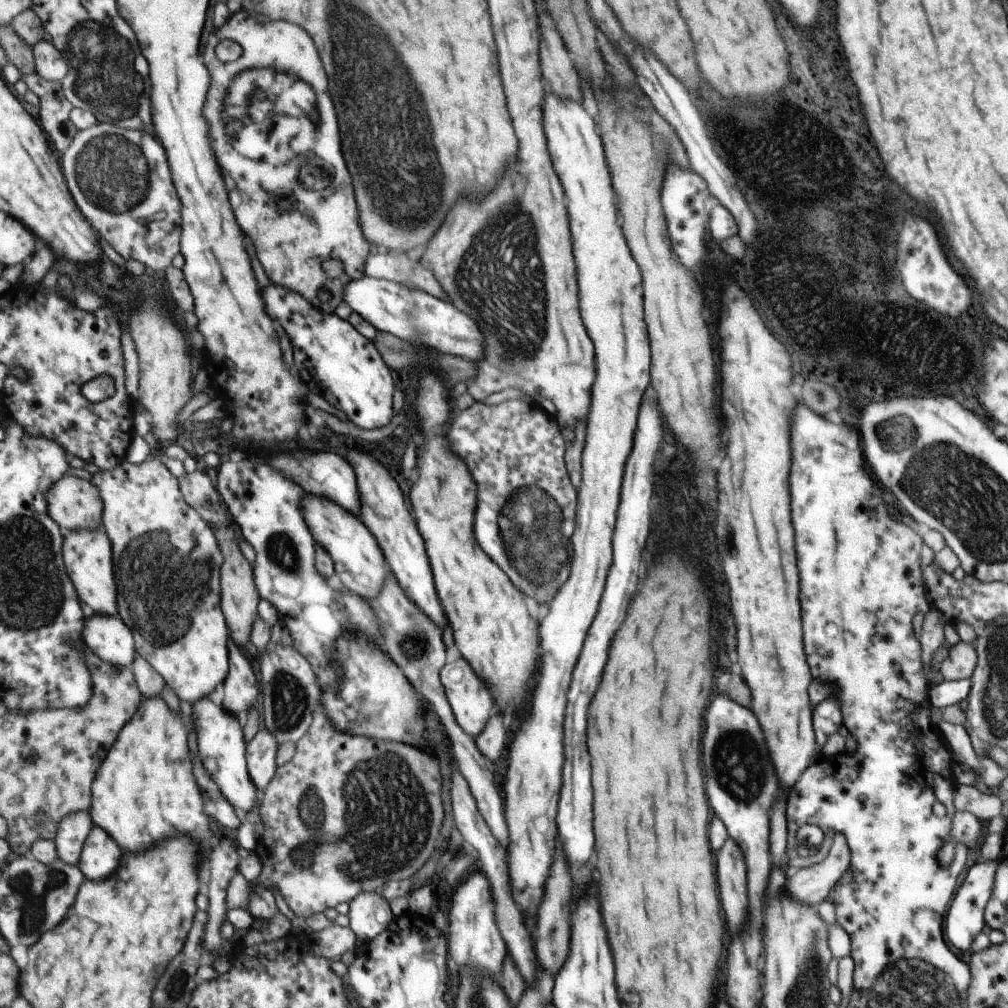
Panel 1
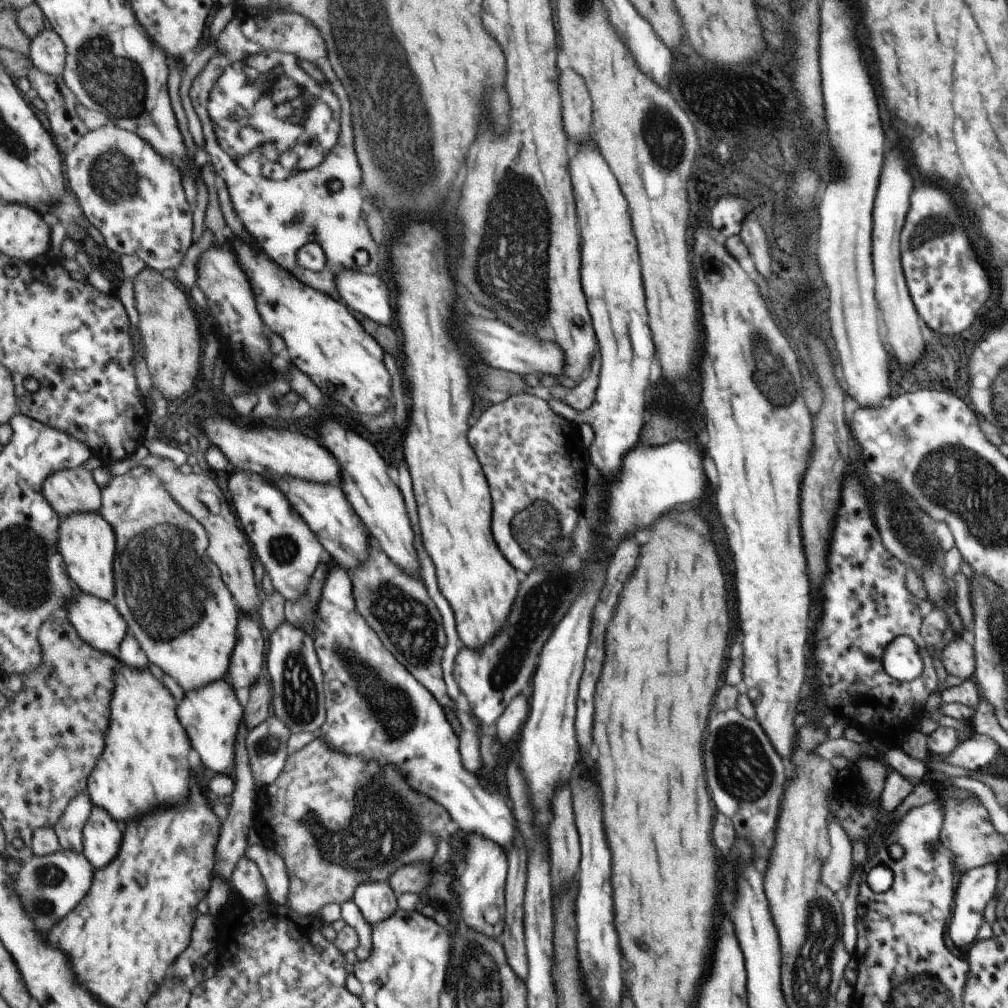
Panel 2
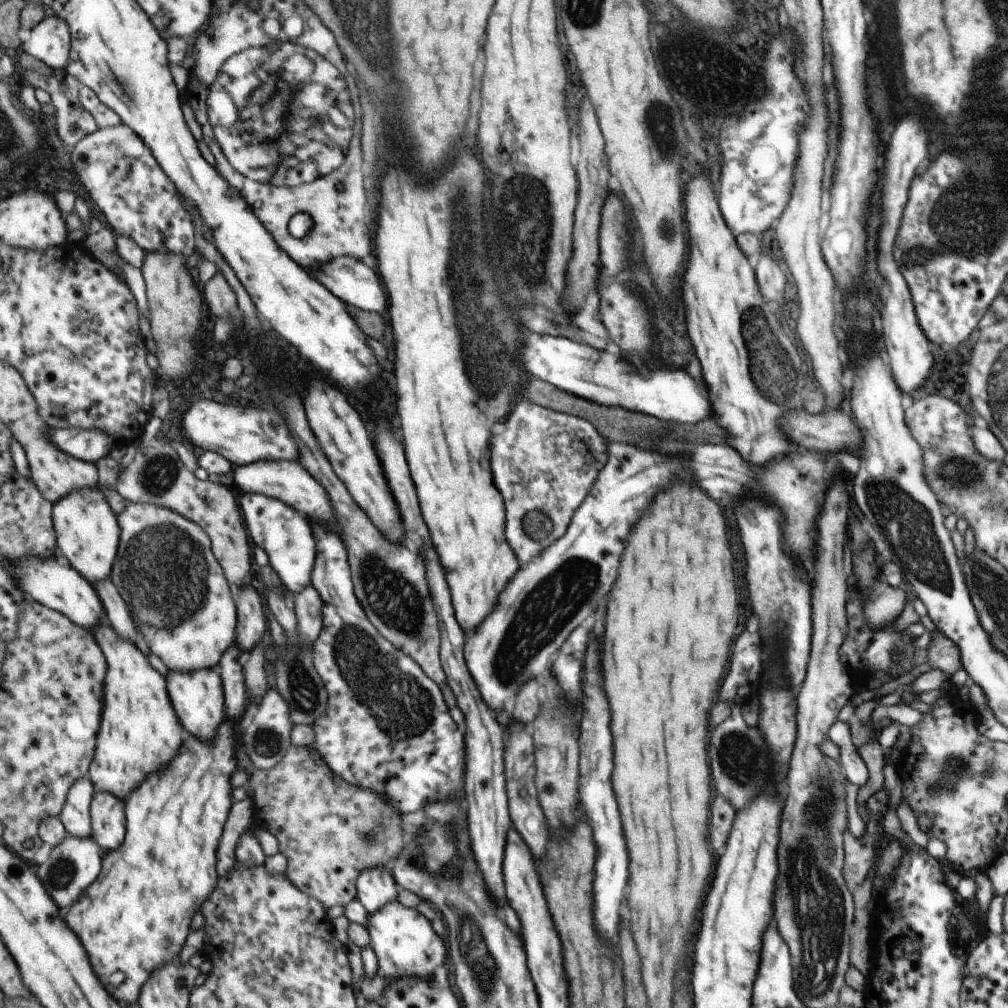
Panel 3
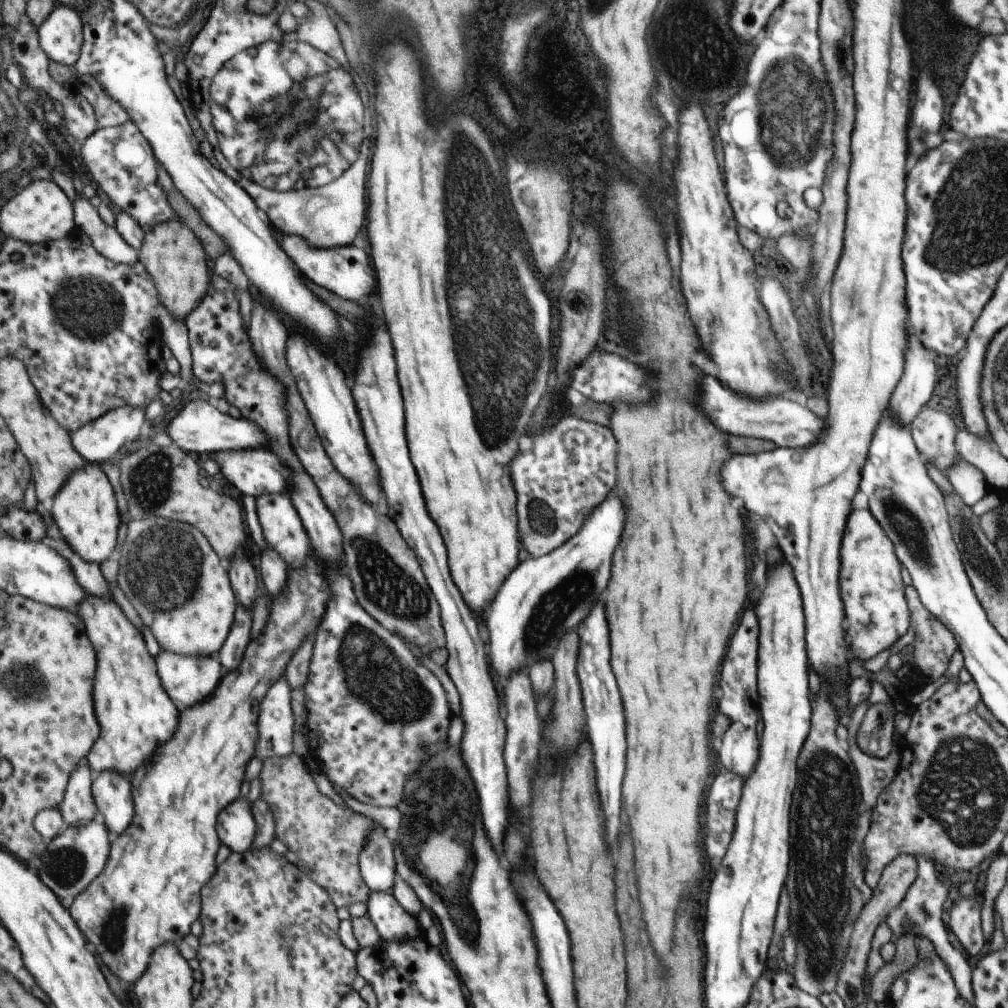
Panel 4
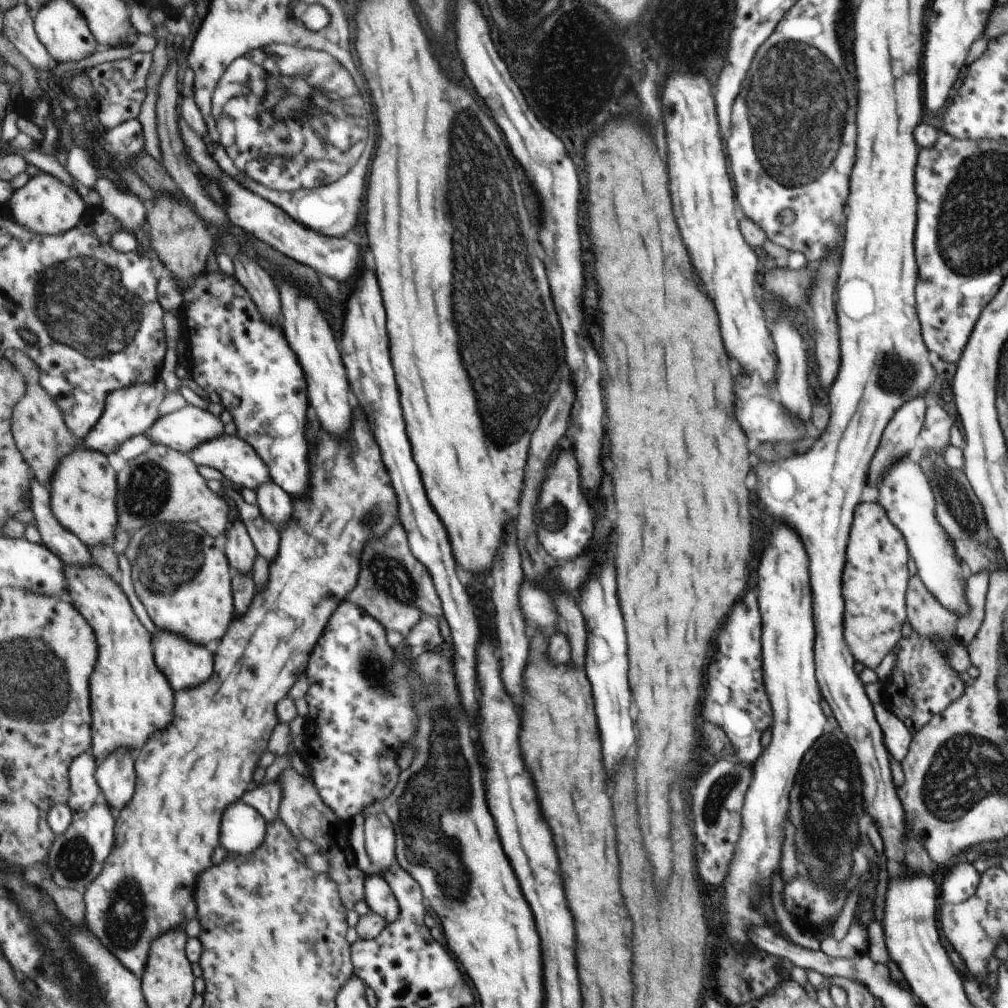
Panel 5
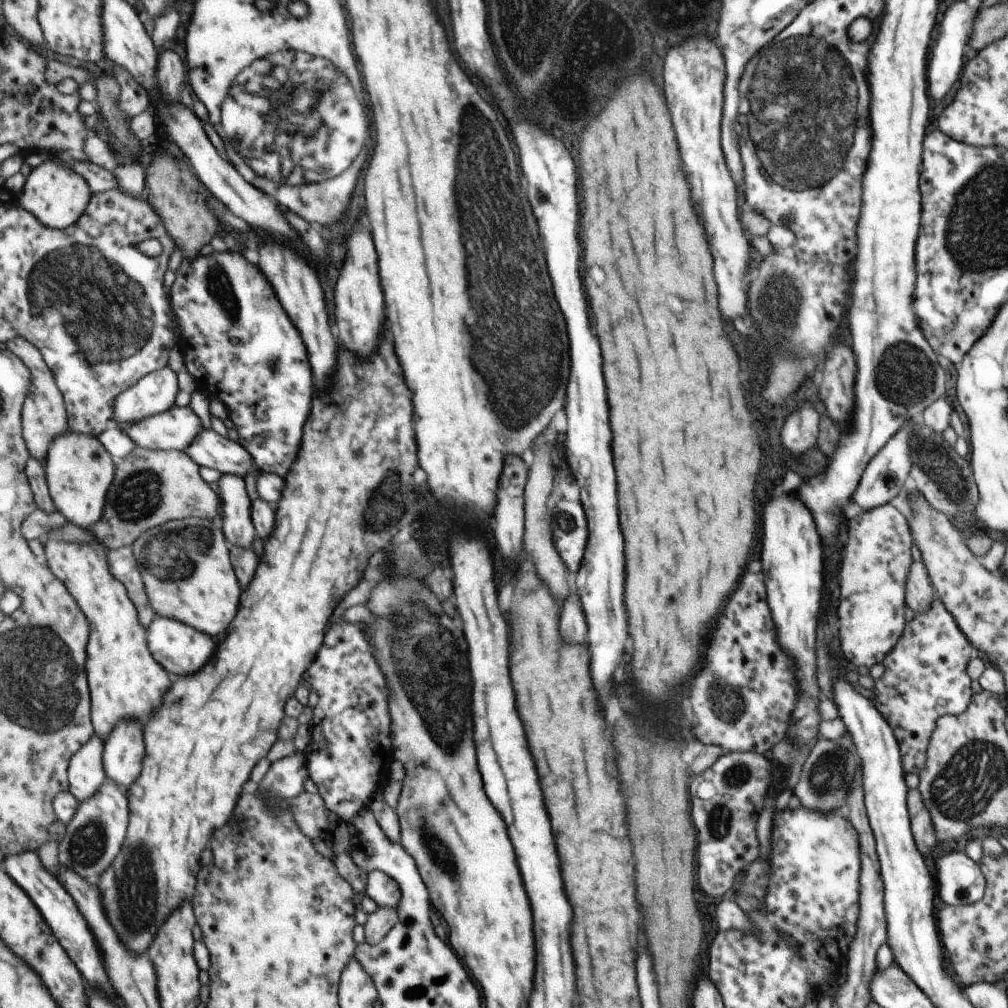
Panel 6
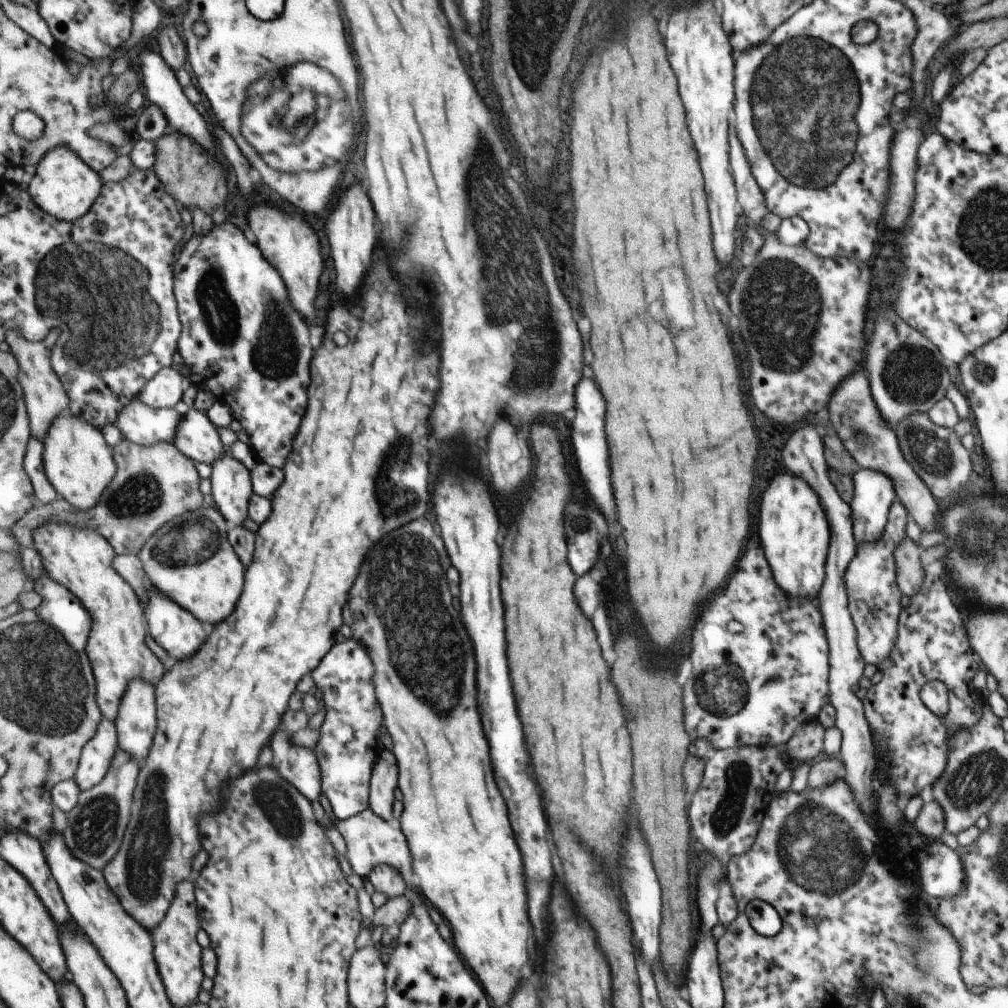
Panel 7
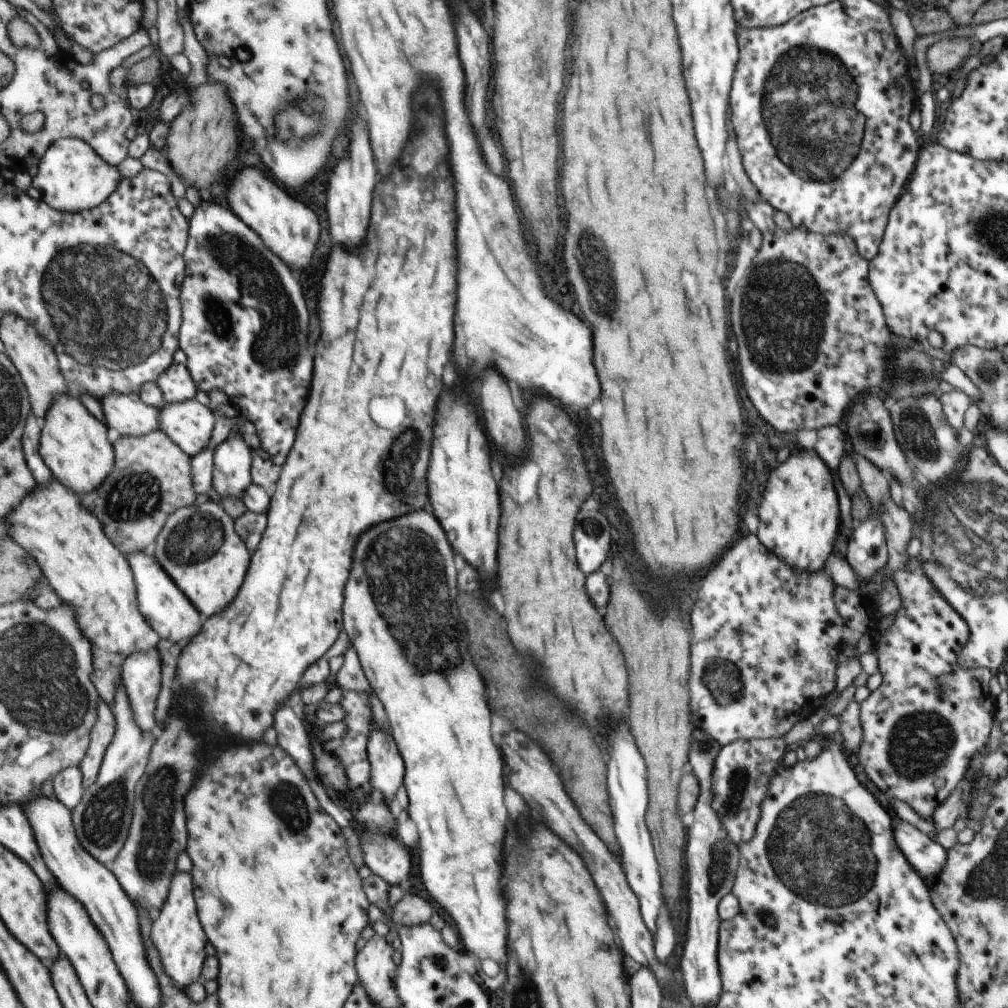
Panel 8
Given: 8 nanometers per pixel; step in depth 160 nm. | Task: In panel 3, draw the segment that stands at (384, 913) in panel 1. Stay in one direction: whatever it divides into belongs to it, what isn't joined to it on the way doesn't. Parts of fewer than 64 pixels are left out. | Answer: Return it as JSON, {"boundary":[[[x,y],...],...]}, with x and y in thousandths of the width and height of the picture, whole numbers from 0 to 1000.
{"boundary":[[[374,858],[363,861],[354,874],[355,891],[370,907],[379,899],[395,893],[397,879],[387,860]]]}

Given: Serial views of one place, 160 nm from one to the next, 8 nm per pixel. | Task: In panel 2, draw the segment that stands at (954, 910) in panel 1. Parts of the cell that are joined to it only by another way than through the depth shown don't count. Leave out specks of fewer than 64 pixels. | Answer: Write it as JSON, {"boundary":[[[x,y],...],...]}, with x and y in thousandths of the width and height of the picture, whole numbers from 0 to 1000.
{"boundary":[[[989,856],[977,857],[953,866],[940,927],[949,939],[967,935],[975,914],[975,903],[989,885]]]}

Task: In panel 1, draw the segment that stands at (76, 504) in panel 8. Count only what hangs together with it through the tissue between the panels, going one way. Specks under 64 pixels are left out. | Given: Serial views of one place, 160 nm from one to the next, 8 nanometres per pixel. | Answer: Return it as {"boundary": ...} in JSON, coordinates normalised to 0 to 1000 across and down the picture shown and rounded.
{"boundary":[[[141,690],[136,706],[120,724],[116,736],[107,746],[107,751],[101,756],[91,776],[90,808],[94,817],[102,820],[122,839],[122,843],[136,845],[154,839],[158,833],[168,829],[188,827],[195,831],[207,847],[215,835],[207,827],[207,810],[203,808],[203,794],[194,768],[191,768],[192,756],[188,748],[188,725],[175,707],[161,691]]]}

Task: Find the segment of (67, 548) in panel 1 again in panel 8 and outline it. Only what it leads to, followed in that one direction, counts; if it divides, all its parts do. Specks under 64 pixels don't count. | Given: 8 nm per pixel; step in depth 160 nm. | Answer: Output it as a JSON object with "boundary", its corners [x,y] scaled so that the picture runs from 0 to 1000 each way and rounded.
{"boundary":[[[68,389],[55,394],[42,417],[41,452],[59,475],[76,490],[86,490],[100,482],[114,462],[114,446],[107,435],[107,423]]]}

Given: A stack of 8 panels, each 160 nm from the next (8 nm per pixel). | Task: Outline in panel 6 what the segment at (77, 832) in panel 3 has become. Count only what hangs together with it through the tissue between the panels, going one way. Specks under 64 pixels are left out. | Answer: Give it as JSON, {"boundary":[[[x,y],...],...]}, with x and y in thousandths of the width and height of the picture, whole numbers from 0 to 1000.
{"boundary":[[[94,730],[74,749],[68,760],[69,786],[79,798],[97,788],[106,774],[103,760],[104,738],[98,730]]]}

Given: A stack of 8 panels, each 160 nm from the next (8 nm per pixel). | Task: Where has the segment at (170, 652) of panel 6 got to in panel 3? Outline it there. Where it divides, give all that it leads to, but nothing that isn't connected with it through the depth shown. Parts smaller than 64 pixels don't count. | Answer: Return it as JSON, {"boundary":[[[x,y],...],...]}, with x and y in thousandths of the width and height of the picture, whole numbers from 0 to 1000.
{"boundary":[[[209,664],[192,666],[167,665],[168,688],[172,688],[172,700],[176,700],[176,708],[180,708],[180,716],[184,722],[197,732],[211,732],[217,718],[223,714],[223,685],[219,671]]]}

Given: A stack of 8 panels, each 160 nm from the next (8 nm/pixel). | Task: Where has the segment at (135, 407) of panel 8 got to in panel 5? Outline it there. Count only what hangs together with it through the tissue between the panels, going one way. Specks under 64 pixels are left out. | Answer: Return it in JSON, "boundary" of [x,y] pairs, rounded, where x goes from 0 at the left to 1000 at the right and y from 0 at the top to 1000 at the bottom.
{"boundary":[[[186,401],[160,414],[149,425],[147,434],[156,441],[164,441],[186,450],[221,429],[223,421],[214,411]]]}

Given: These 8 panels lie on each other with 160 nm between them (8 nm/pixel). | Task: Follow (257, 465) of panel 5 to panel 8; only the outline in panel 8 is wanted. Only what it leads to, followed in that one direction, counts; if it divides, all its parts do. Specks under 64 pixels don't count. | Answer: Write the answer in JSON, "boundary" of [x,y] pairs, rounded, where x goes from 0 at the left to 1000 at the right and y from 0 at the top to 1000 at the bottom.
{"boundary":[[[197,396],[181,400],[164,400],[159,407],[159,425],[162,426],[186,450],[193,452],[206,443],[214,425],[215,413]]]}

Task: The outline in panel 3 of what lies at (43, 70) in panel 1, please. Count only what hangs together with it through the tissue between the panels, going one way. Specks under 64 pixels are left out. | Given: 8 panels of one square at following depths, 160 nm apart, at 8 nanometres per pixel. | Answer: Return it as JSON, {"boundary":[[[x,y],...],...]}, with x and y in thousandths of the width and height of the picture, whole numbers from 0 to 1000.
{"boundary":[[[50,12],[22,45],[24,52],[43,61],[54,71],[63,71],[69,61],[71,30],[66,21]]]}

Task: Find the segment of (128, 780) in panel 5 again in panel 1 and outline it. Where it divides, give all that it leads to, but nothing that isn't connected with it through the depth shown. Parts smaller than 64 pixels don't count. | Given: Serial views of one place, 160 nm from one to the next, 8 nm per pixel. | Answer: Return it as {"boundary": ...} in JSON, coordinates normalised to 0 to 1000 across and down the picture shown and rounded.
{"boundary":[[[94,817],[84,836],[78,858],[86,873],[101,874],[118,863],[120,849],[120,838],[102,820]]]}

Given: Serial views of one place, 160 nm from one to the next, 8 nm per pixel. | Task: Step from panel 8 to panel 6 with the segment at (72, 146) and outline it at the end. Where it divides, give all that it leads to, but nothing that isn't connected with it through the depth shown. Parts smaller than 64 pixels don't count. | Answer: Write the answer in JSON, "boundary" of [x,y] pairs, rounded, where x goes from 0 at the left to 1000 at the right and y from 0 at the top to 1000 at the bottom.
{"boundary":[[[46,157],[44,162],[30,171],[19,192],[19,200],[23,207],[37,214],[43,224],[53,227],[68,227],[68,224],[76,222],[83,215],[91,200],[91,194],[90,187],[80,173],[76,173],[67,164],[63,165],[55,159]]]}

